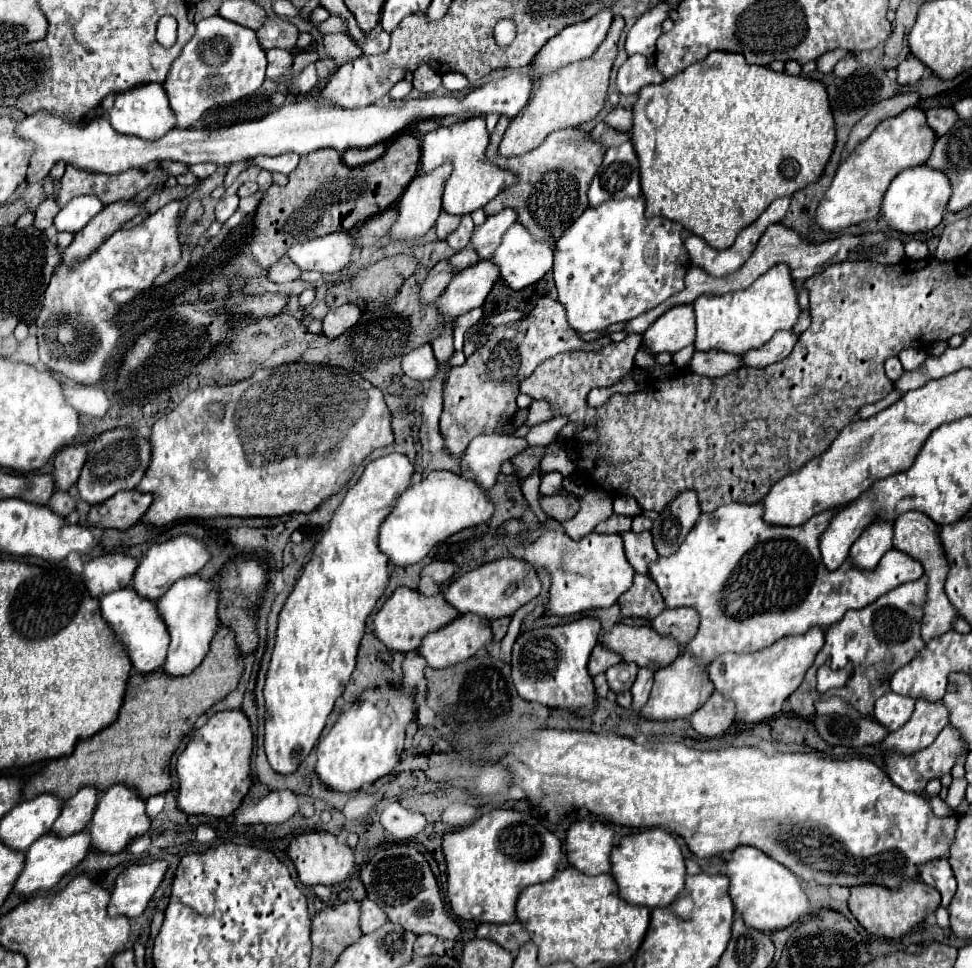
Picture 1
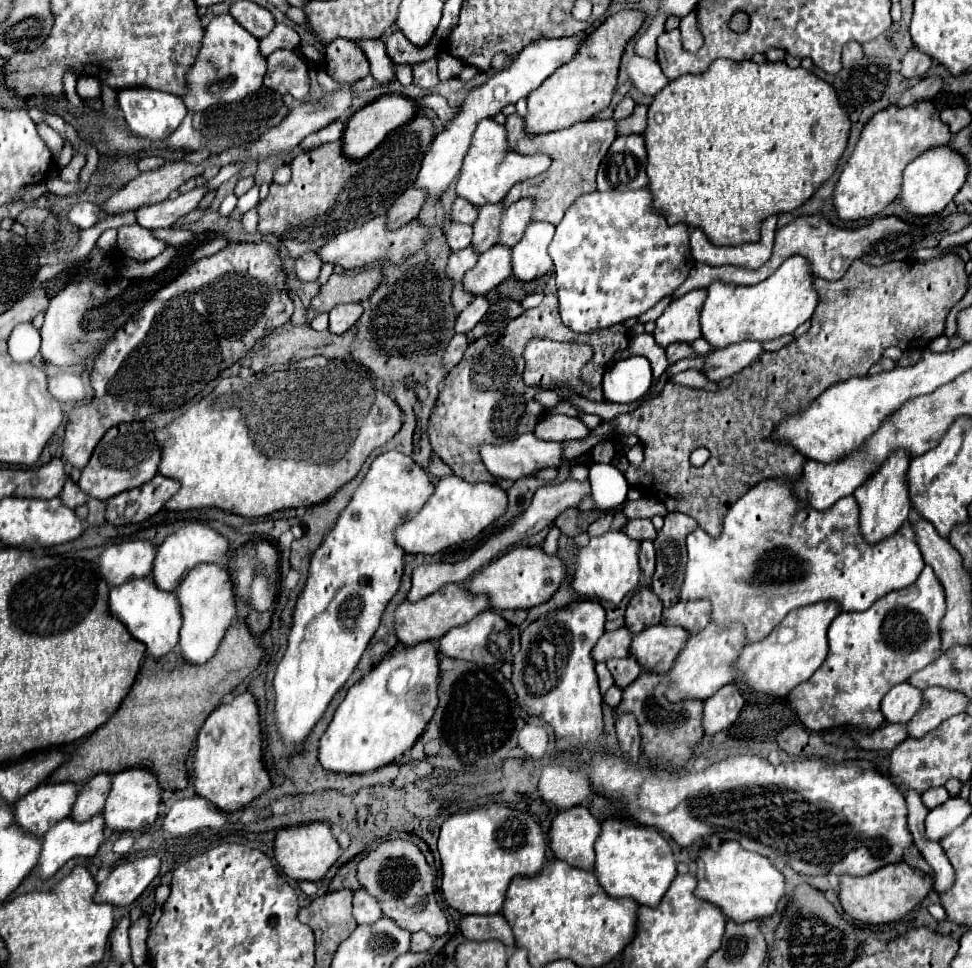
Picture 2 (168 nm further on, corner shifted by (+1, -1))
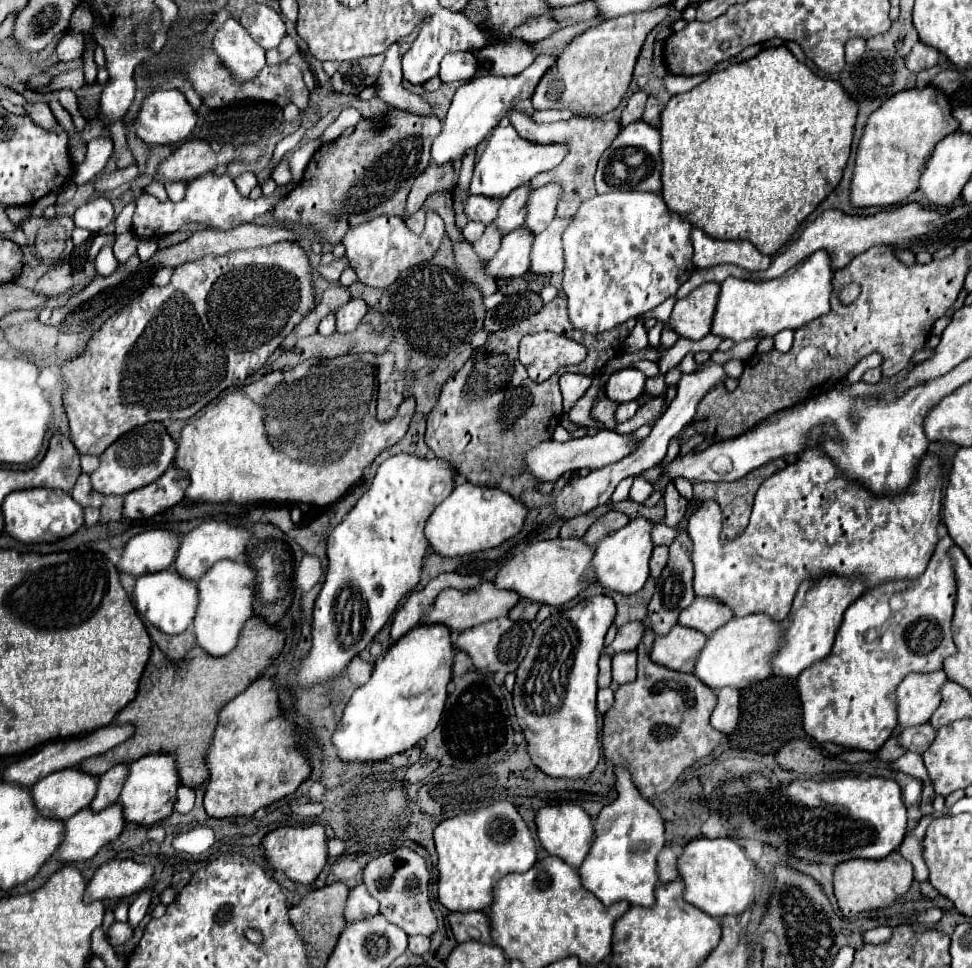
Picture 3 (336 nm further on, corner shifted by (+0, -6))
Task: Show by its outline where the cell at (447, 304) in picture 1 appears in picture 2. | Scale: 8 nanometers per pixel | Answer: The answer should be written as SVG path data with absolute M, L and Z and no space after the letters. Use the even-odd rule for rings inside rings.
M494 244L490 250L480 254L478 264L464 274L464 288L476 296L488 294L500 282L512 274L512 248Z

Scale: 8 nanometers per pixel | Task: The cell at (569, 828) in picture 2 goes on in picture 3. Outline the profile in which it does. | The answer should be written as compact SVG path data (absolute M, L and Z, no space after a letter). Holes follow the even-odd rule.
M559 805L559 807L543 807L537 817L535 817L535 825L537 825L537 835L541 845L551 853L557 855L559 859L563 859L565 863L569 863L571 867L579 869L579 865L585 861L593 837L595 837L595 829L593 829L593 821L591 817L585 813L585 809L581 809L579 805Z

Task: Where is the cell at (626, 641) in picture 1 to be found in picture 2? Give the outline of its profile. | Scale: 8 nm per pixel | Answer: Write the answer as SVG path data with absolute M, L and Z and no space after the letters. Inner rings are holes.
M656 624L634 636L630 654L640 662L642 668L666 674L666 670L674 666L672 662L684 648L688 636L690 634L680 626Z

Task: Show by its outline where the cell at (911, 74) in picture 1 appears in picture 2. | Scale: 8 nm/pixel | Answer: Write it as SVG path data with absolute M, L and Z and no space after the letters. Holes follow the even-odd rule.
M910 48L908 54L902 58L900 74L904 78L914 78L914 76L922 78L926 74L926 70L930 68L930 64L932 64L932 58L928 54L920 52L918 48Z

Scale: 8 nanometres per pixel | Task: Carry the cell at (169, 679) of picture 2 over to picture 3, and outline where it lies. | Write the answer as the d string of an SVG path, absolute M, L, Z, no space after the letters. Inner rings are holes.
M251 617L243 625L237 647L223 657L211 657L195 647L185 655L183 661L171 661L153 643L151 657L139 681L137 697L121 713L117 713L113 721L113 725L133 725L135 733L125 743L109 749L107 753L85 759L79 769L99 777L115 765L129 765L145 755L167 753L175 757L181 783L189 789L199 787L209 777L205 767L205 753L217 725L219 709L245 691L265 671L265 667L281 653L283 643L283 633L267 625L261 617Z

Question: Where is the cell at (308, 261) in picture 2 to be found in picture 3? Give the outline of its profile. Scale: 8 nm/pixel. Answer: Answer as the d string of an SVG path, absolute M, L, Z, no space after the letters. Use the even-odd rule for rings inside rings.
M325 253L325 255L321 255L321 263L319 263L317 271L327 281L339 281L339 275L341 275L341 271L345 267L347 267L347 259L345 257L335 259L331 253Z

